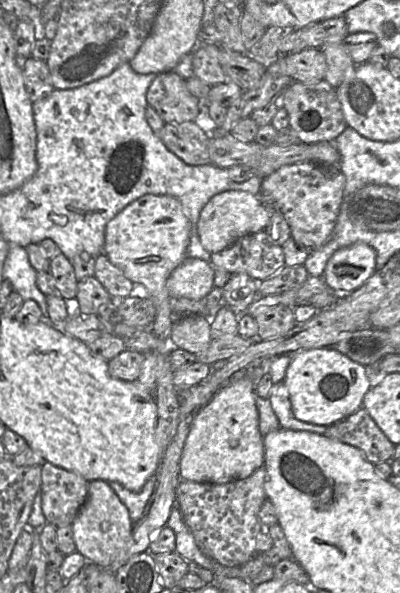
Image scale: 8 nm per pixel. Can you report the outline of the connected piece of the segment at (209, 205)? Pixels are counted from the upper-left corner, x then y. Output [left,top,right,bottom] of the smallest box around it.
[198,190,269,253]

